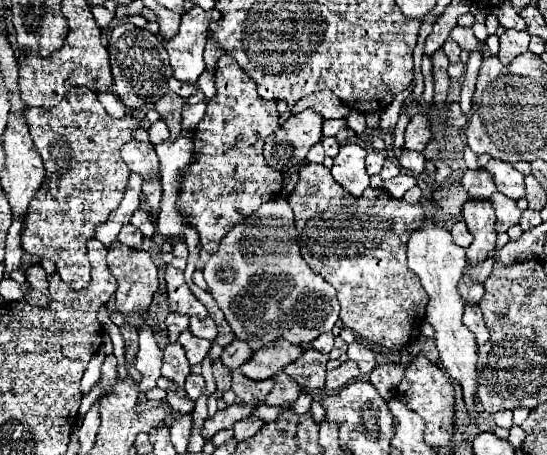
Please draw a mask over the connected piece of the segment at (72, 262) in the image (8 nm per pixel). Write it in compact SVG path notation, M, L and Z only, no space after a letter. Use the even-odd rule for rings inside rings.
M71 88L65 98L53 108L25 108L23 112L33 144L43 158L45 164L45 182L39 188L37 196L29 206L29 214L23 222L21 232L21 246L25 252L35 254L39 258L47 258L55 262L57 274L63 282L67 282L73 290L87 288L91 282L91 268L87 260L87 240L95 236L95 228L105 224L109 214L119 206L123 200L127 182L129 182L129 168L121 160L121 146L133 140L133 132L141 128L141 120L135 116L113 118L97 100L97 94L89 88Z

